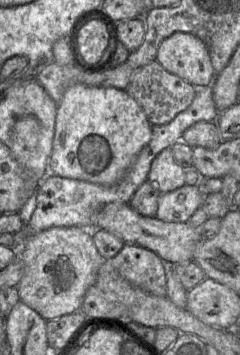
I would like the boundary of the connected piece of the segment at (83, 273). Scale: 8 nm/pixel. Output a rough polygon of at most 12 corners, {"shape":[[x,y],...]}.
{"shape":[[52,227],[18,251],[20,300],[81,311],[104,259],[92,230]]}

